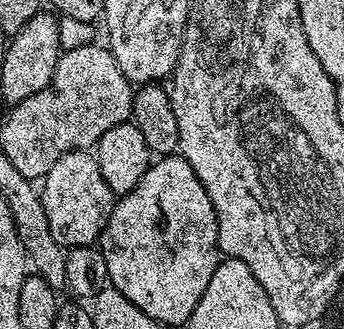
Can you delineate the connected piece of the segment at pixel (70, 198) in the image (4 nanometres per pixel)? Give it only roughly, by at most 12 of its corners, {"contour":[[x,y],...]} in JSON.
{"contour":[[90,150],[41,181],[52,238],[93,245],[116,203]]}

